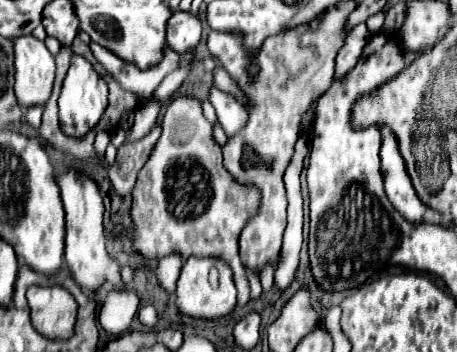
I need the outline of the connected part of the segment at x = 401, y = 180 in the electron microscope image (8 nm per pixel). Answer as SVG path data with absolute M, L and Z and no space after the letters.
M388 131L382 135L382 147L380 147L380 159L382 159L382 177L384 177L384 191L394 205L398 213L404 215L410 223L422 223L426 207L418 199L410 177L404 167L404 159L398 153L396 137Z

